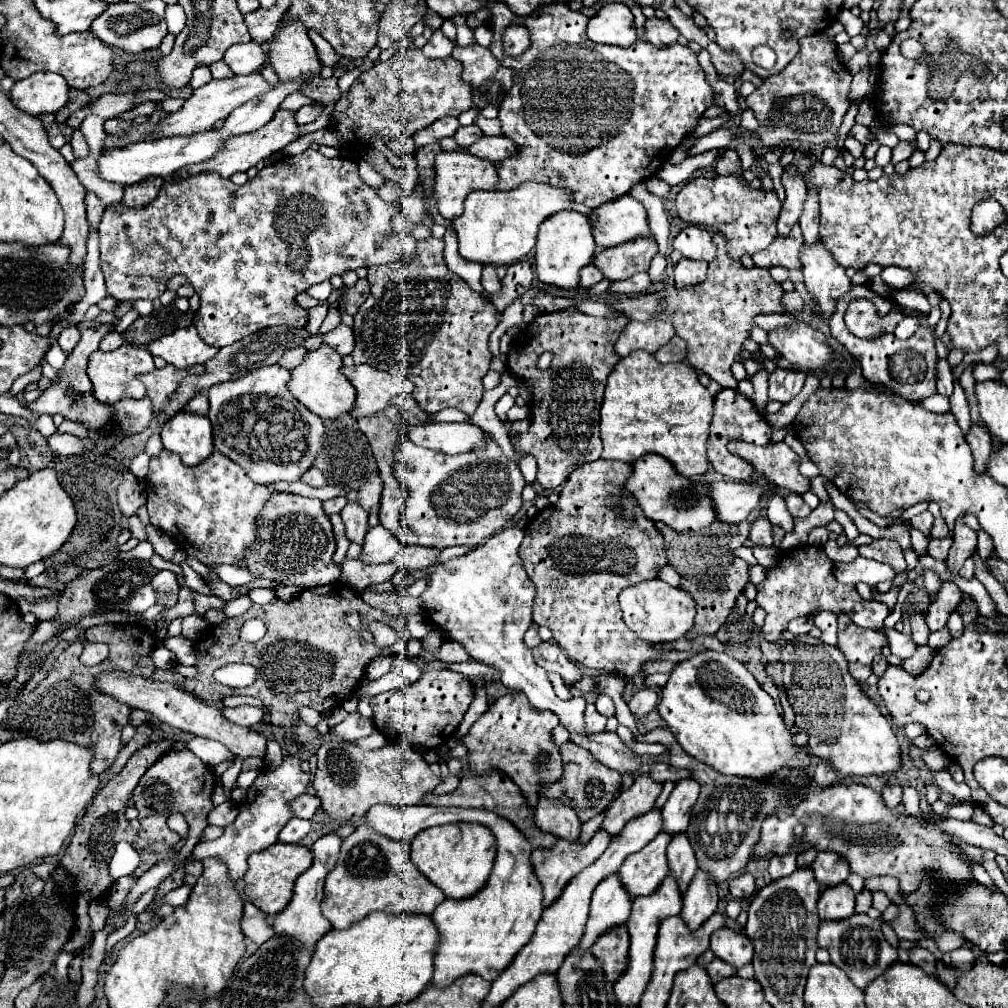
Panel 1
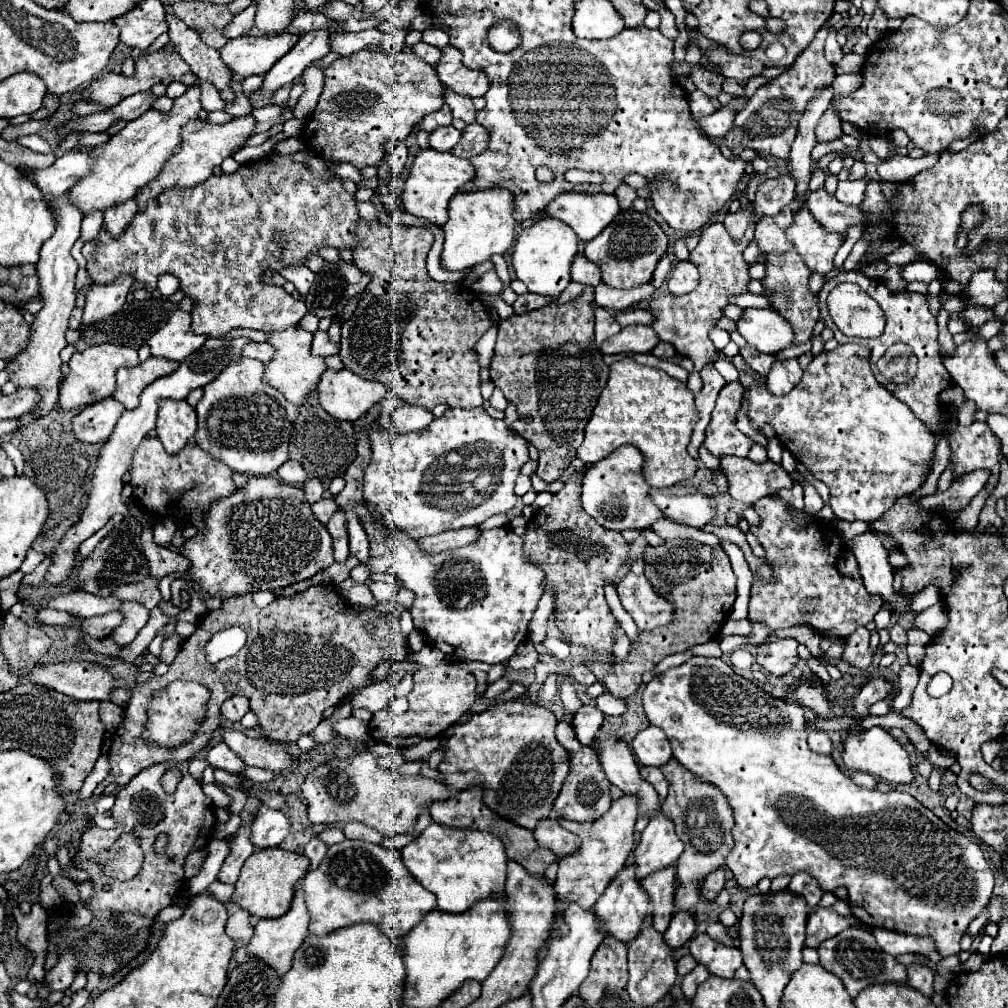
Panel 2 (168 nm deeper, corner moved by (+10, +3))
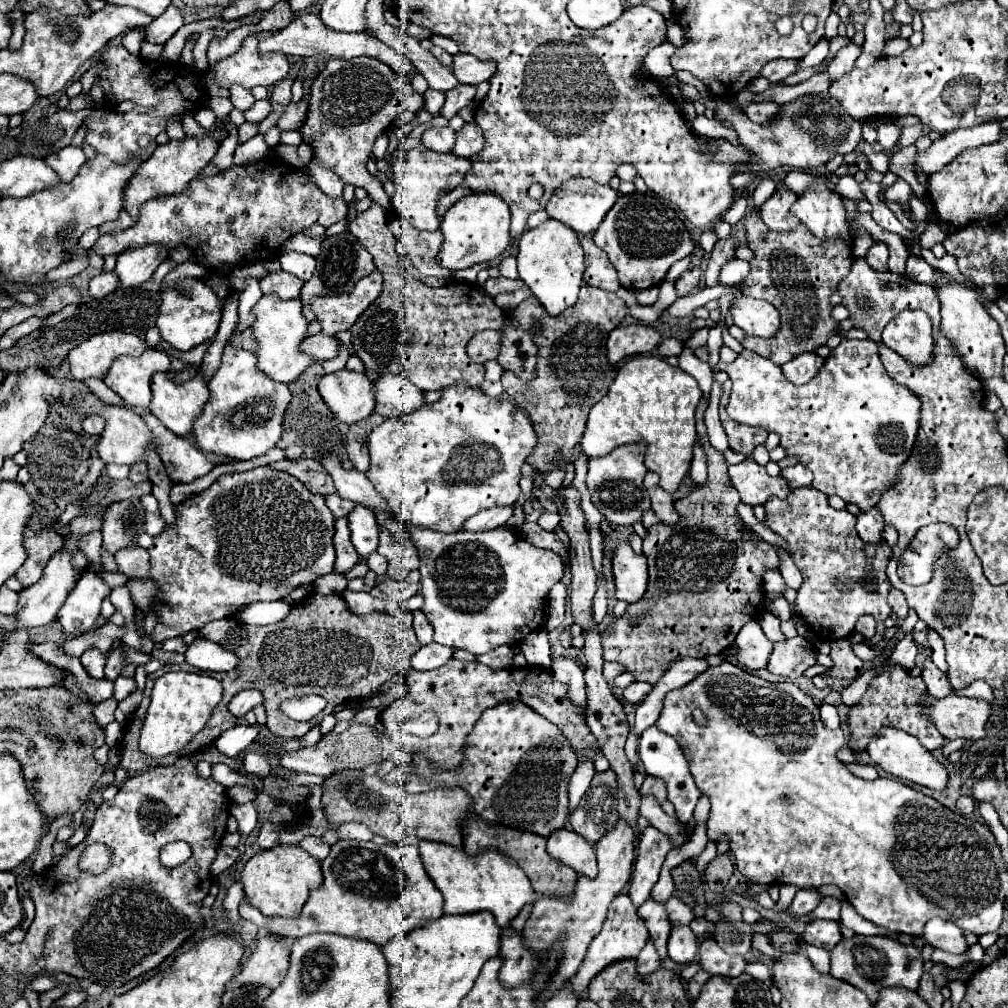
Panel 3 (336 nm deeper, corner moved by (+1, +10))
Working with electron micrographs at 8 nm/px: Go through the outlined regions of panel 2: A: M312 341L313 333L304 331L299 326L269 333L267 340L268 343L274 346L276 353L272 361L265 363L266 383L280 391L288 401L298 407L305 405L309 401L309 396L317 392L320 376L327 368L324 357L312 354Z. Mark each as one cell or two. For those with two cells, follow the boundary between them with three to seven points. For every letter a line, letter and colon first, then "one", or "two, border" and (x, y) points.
A: one

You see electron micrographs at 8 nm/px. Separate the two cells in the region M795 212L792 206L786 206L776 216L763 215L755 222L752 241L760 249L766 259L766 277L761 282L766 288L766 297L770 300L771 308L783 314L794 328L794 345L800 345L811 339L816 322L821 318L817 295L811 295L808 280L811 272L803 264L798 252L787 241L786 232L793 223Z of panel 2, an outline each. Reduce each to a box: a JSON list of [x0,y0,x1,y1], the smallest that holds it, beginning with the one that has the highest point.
[[752,206,795,254],[761,248,821,345]]

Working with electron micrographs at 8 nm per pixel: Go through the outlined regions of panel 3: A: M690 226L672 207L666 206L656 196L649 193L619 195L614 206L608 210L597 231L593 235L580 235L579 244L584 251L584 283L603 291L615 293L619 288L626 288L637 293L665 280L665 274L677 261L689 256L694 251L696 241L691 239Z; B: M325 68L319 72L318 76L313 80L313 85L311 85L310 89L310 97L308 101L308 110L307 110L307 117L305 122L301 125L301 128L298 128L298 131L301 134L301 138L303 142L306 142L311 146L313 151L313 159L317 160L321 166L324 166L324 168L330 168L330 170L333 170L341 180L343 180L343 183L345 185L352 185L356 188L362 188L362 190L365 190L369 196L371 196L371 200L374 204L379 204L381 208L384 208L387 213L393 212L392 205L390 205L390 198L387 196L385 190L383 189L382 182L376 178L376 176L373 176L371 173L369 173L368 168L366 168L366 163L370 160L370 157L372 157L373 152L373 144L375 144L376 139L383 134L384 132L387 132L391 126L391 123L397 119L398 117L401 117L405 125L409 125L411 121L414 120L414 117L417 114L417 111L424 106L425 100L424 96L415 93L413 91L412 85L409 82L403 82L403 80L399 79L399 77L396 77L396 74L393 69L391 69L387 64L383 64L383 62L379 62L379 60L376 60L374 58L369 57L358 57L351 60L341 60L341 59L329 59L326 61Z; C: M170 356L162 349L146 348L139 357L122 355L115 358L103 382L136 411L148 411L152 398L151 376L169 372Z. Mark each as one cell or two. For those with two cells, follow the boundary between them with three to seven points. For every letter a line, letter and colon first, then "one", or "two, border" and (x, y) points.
A: two, border (592, 235), (591, 237), (594, 242), (606, 254), (616, 269), (618, 280), (622, 284)
B: one
C: one

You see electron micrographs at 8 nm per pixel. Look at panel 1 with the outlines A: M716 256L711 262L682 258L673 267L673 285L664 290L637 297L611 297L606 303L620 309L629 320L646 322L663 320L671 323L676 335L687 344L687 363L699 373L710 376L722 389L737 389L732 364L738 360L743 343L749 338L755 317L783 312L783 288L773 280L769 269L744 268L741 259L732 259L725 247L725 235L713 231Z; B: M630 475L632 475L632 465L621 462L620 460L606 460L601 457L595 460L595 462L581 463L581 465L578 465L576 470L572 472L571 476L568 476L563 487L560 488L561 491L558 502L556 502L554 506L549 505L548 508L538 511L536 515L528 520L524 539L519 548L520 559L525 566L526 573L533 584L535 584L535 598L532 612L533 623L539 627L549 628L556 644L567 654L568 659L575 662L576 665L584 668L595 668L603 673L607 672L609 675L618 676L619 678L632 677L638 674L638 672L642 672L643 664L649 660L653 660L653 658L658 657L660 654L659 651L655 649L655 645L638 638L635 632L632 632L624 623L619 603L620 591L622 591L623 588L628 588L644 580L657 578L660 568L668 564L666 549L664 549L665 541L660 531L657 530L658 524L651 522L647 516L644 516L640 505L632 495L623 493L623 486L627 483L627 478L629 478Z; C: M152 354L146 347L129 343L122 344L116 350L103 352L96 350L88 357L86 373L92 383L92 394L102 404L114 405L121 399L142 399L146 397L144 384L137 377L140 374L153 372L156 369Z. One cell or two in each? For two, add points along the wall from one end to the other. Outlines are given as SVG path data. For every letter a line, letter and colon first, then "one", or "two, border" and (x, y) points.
A: two, border (709, 262), (704, 279), (700, 283), (682, 288), (673, 285)
B: one
C: one

